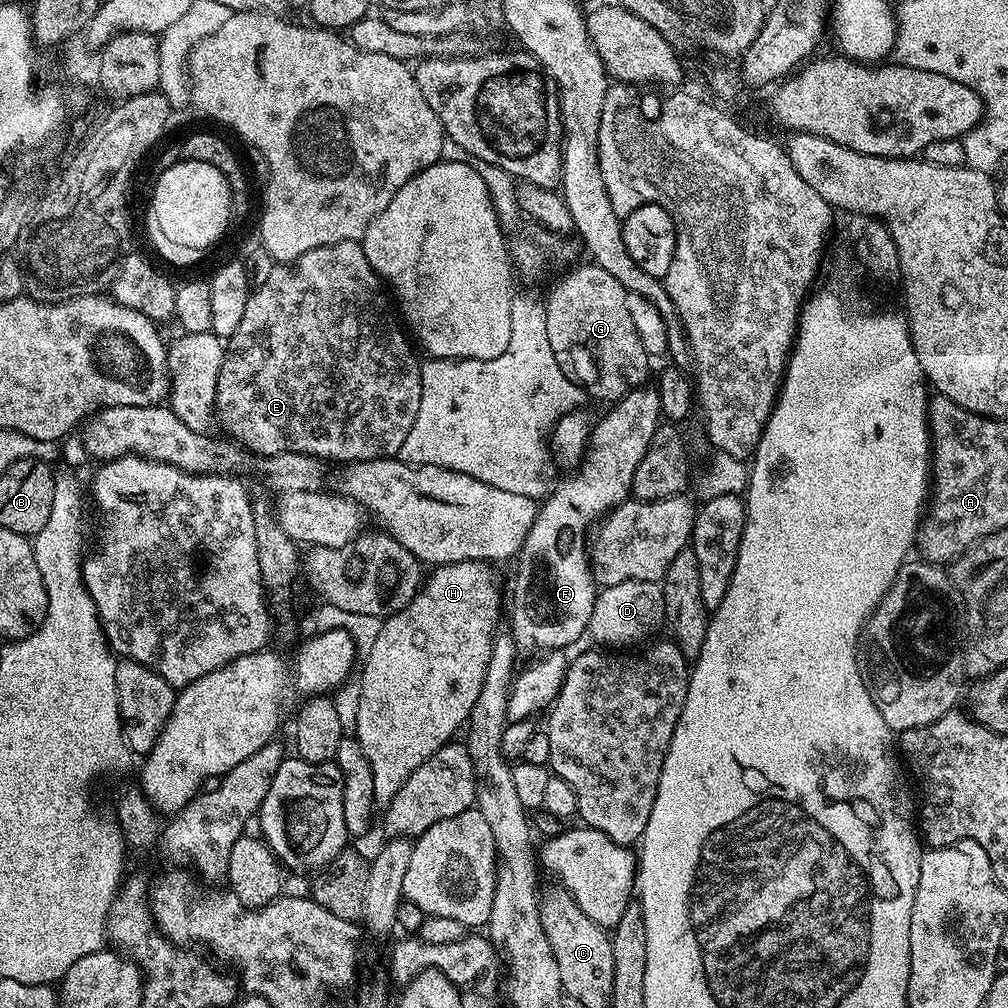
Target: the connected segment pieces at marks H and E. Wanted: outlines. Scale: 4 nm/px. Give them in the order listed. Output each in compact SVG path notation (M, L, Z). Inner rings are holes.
M463 560L431 569L420 585L420 591L403 610L387 617L370 652L359 669L357 728L354 739L362 746L374 774L374 798L377 805L388 801L402 790L402 782L430 758L430 754L449 743L456 731L468 723L478 694L482 691L490 662L493 637L500 620L500 588L489 565L482 560Z
M343 240L334 242L330 246L318 246L302 254L297 260L277 263L270 272L270 278L249 295L238 330L234 330L234 334L227 337L224 361L222 370L218 374L218 386L216 387L215 423L221 424L229 432L225 433L235 443L260 458L283 452L316 456L325 462L331 462L331 460L344 460L343 462L386 460L399 457L402 446L406 442L406 434L410 434L410 426L414 426L414 418L418 418L418 402L422 402L422 378L420 377L421 361L416 360L415 354L412 353L413 345L405 329L398 323L397 313L394 308L394 313L392 313L391 307L393 308L393 305L390 303L389 293L380 277L370 266L370 262L366 262L364 246L360 240Z

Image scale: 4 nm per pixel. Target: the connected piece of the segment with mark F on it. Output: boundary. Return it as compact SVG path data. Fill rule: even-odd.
M652 386L632 389L609 408L612 409L593 427L582 463L571 474L565 475L568 477L557 488L555 485L543 497L534 522L524 539L524 545L520 547L518 559L515 561L516 581L512 584L510 633L521 653L532 652L535 648L564 650L567 649L567 644L574 643L580 635L583 637L587 633L590 610L594 610L598 591L598 585L592 578L592 570L588 563L588 524L595 525L601 517L629 499L634 482L634 470L638 470L638 462L642 462L642 454L646 454L650 438L654 438L654 430L662 422L658 394Z

